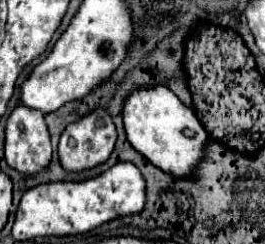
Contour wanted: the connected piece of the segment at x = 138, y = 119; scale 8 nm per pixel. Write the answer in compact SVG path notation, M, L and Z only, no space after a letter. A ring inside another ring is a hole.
M138 88L132 92L124 106L124 126L130 144L148 158L150 164L160 168L174 178L194 178L194 170L198 168L200 156L204 156L204 148L210 140L202 122L196 118L194 110L184 106L168 88ZM186 132L196 132L196 138L188 138Z

